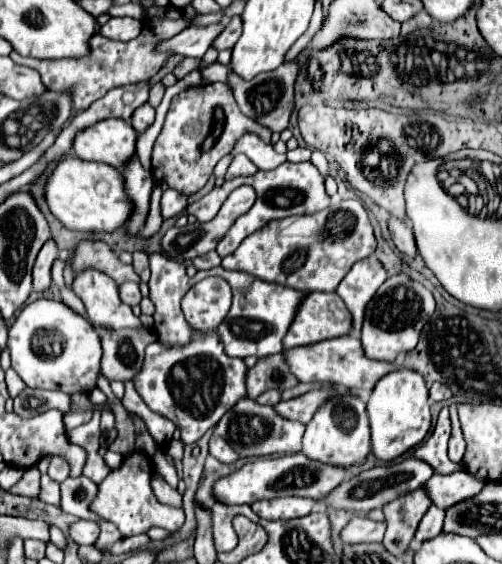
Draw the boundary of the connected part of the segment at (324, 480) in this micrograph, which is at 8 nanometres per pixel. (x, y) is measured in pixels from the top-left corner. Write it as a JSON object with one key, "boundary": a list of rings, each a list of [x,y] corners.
{"boundary":[[[299,451],[299,453],[281,455],[281,457],[277,457],[277,455],[259,457],[251,463],[245,463],[239,471],[217,481],[213,491],[215,491],[215,499],[223,501],[227,505],[243,505],[243,503],[251,505],[259,499],[275,499],[275,497],[289,497],[289,495],[323,499],[339,483],[343,483],[347,473],[349,473],[349,469],[345,469],[345,467],[317,463],[315,459],[309,459]]]}

